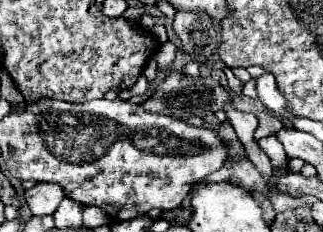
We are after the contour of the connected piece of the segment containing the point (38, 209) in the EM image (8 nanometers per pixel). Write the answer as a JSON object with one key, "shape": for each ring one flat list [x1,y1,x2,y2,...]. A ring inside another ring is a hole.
{"shape":[[38,183,26,191,26,203,34,215,52,215,64,197,56,183]]}

